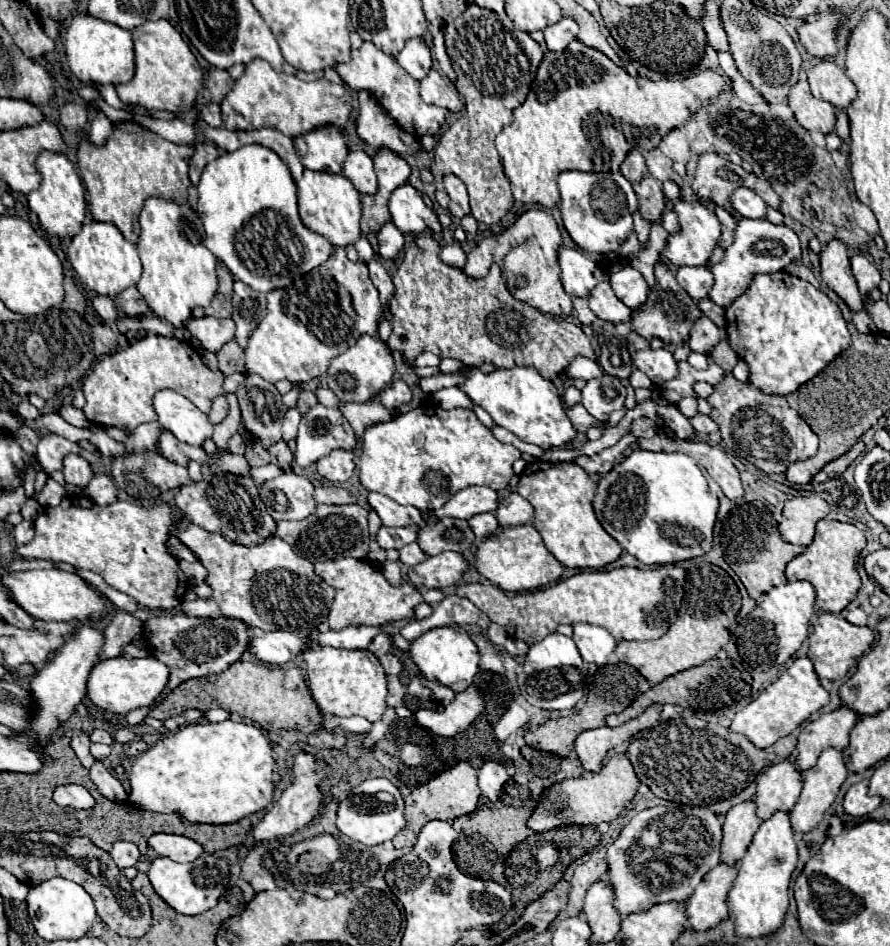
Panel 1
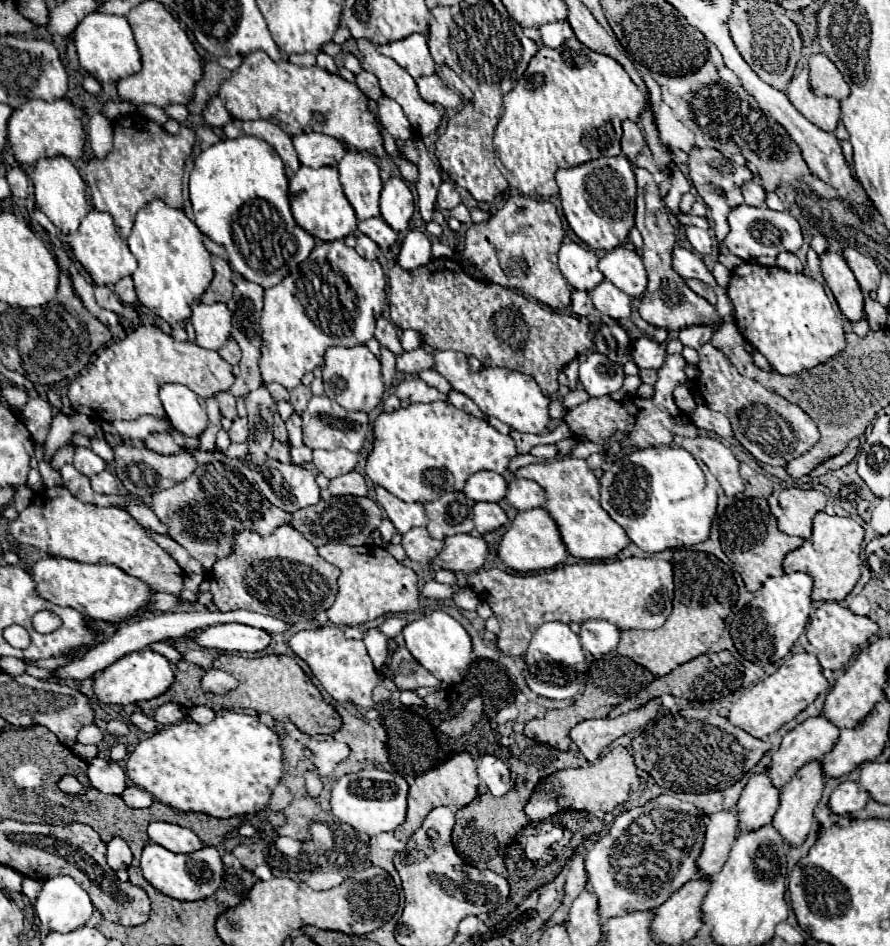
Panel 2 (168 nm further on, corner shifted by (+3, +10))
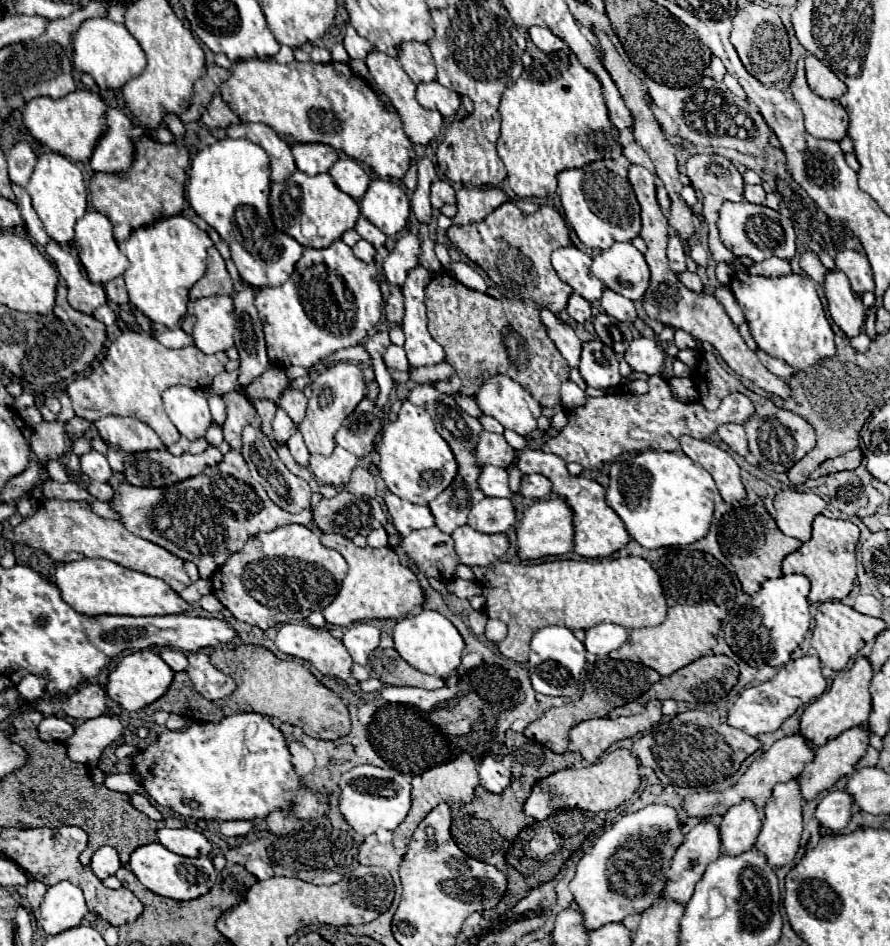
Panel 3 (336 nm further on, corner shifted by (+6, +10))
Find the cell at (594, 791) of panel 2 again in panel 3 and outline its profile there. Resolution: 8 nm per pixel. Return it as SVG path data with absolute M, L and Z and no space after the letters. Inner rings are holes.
M613 750L593 766L585 768L565 768L559 770L533 786L531 796L525 802L525 814L535 820L545 820L551 812L563 808L581 808L589 812L609 812L623 802L627 802L639 788L639 762L625 750Z

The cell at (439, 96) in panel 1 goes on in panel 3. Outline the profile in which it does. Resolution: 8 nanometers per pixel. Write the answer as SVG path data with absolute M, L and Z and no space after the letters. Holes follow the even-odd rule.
M423 82L423 84L419 84L417 86L417 100L419 100L419 104L423 108L439 110L445 118L453 116L461 106L459 94L453 92L453 90L447 90L439 82Z

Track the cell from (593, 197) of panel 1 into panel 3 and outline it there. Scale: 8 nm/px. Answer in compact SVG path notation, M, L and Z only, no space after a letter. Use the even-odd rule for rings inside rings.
M611 158L591 162L577 170L563 170L557 174L559 198L569 226L587 248L609 248L613 242L629 242L639 234L641 218L633 186L627 178L627 168Z

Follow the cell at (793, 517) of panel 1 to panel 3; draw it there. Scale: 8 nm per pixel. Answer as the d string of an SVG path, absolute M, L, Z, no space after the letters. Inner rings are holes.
M793 488L781 490L775 496L775 522L785 536L801 542L811 538L811 522L827 508L827 502L813 492L797 492Z

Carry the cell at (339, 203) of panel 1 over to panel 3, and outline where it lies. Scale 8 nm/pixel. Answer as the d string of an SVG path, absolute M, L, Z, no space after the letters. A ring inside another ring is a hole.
M297 170L285 182L277 182L277 184L271 186L269 204L271 204L271 214L273 214L273 220L275 220L275 226L279 230L283 230L285 234L293 236L299 244L309 246L309 248L331 246L331 242L339 240L343 236L343 232L353 230L355 222L359 218L359 204L351 196L341 192L335 186L335 182L331 182L329 174L309 176L301 170ZM305 224L315 226L315 230L317 230L315 236L311 236L311 238L303 236Z

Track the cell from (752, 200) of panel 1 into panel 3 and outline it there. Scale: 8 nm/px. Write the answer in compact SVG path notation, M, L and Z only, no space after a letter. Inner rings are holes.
M745 186L745 200L751 204L765 204L765 190L761 186Z

